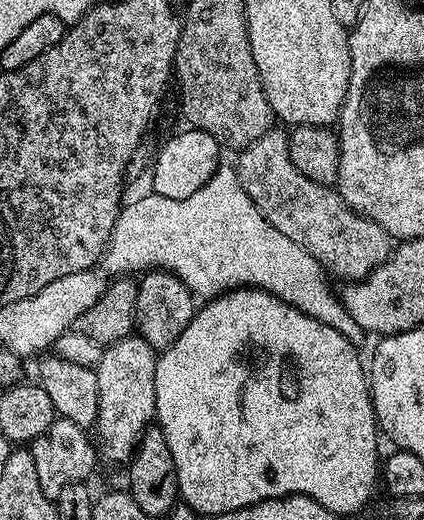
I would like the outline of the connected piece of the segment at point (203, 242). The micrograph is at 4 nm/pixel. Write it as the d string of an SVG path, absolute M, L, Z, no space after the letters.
M221 166L197 190L197 194L189 194L189 198L165 198L148 194L140 200L124 203L119 209L119 217L107 249L103 252L101 268L104 273L135 274L144 270L162 270L173 272L185 282L199 298L214 298L221 296L233 288L262 288L264 292L272 292L286 304L292 304L297 310L325 322L325 326L333 326L353 345L362 345L365 333L361 326L345 310L342 299L331 289L332 281L328 273L316 262L297 242L289 242L281 230L277 230L257 210L257 206L249 198L249 194L239 183L239 177L234 167Z

